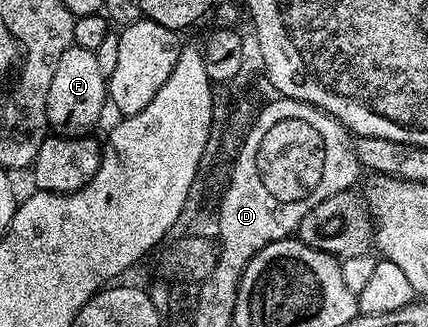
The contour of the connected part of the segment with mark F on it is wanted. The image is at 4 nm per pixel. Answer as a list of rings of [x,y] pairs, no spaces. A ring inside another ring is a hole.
[[[75,44],[62,52],[54,68],[54,80],[50,80],[50,92],[46,92],[46,116],[48,125],[60,136],[88,136],[100,122],[100,113],[108,102],[108,80],[98,68],[95,50],[87,50]]]

